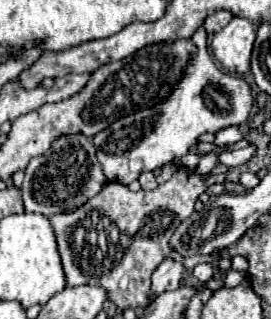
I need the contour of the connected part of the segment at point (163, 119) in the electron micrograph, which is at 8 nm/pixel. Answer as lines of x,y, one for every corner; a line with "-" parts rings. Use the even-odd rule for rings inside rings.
198,27
192,35
198,45
198,53
192,57
186,75
174,89
168,101
156,105
146,113
132,113
118,119
110,129
104,129
92,139
96,157
102,165
108,181
118,181
122,185
132,183
146,171
164,167
166,163
180,161
182,155
198,141
202,133
216,133
230,125
242,125
252,109
252,95
248,83
238,75
222,73
210,59
206,51
206,31

